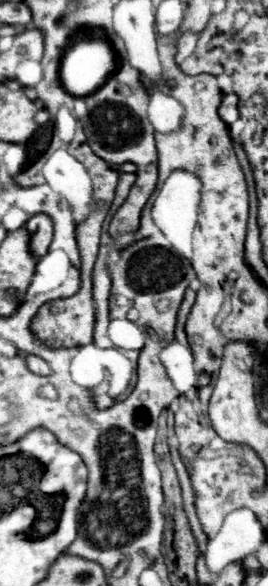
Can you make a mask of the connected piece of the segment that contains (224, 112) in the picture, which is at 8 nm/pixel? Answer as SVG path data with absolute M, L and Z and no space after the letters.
M224 94L220 108L218 108L218 114L226 124L232 124L234 120L238 120L238 96L236 94Z

